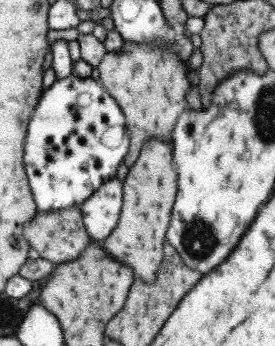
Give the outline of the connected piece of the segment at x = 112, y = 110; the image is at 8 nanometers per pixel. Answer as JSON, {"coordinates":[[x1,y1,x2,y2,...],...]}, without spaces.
{"coordinates":[[69,75,42,90,34,112,26,122,22,146,24,173,36,206,36,212,58,211,67,207,80,206,104,182,117,176,119,164,126,155,129,135,124,117,114,98,91,77]]}

